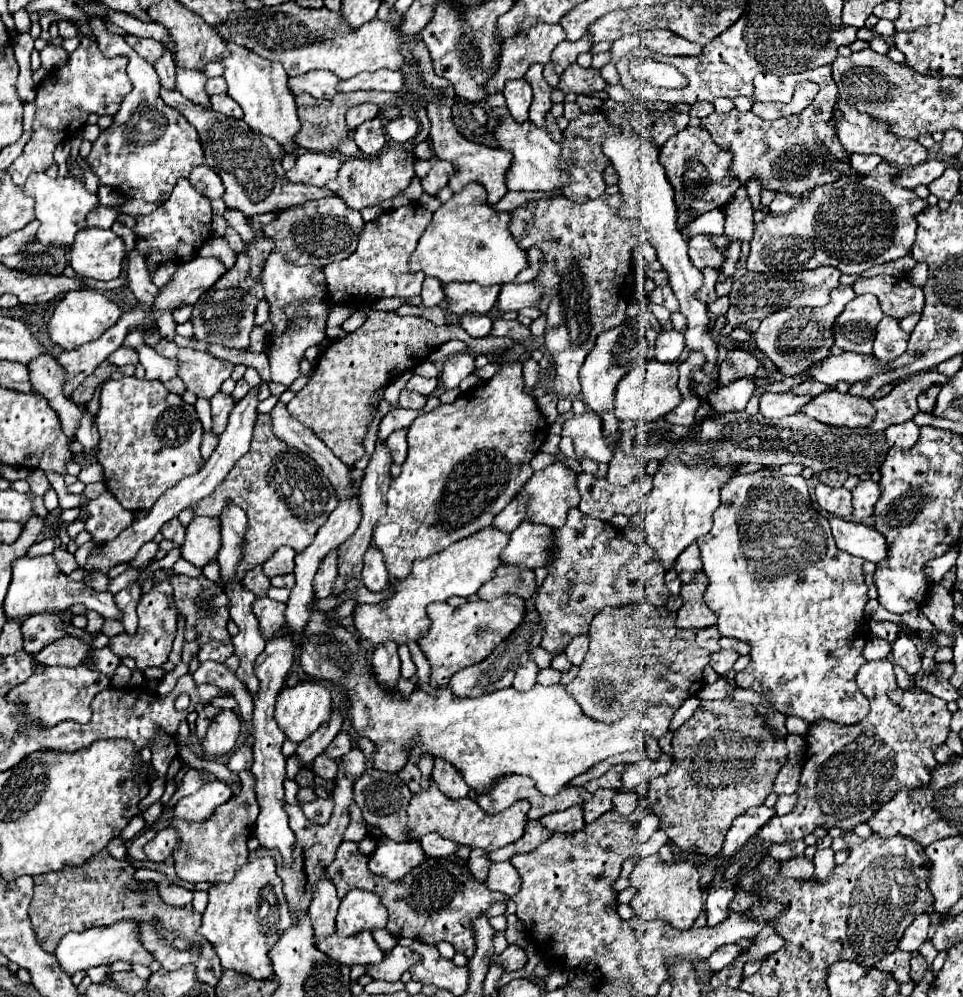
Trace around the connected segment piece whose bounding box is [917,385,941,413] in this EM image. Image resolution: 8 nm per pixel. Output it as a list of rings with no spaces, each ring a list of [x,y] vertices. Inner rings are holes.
[[[931,385],[931,389],[925,389],[921,395],[919,395],[919,409],[925,411],[925,413],[931,413],[931,409],[935,407],[935,399],[937,399],[937,393],[939,393],[939,385]]]

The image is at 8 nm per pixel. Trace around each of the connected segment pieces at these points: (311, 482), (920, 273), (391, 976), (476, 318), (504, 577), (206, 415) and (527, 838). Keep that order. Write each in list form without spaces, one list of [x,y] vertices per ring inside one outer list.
[[[261,413],[255,423],[251,449],[235,463],[225,481],[215,493],[197,503],[195,515],[219,515],[227,501],[233,501],[247,513],[247,531],[243,545],[243,561],[239,563],[237,577],[259,563],[265,563],[275,549],[289,545],[295,551],[303,551],[323,525],[331,511],[337,507],[337,495],[323,477],[323,471],[311,457],[291,449],[285,441],[271,433],[271,415]]]
[[[917,263],[908,273],[907,278],[911,281],[912,285],[923,287],[928,279],[928,266],[926,263]]]
[[[393,947],[389,953],[385,953],[383,961],[379,965],[365,965],[367,975],[373,979],[383,979],[383,981],[399,981],[403,971],[407,971],[413,963],[419,961],[419,955],[413,953],[407,947]]]
[[[463,315],[459,325],[471,337],[487,337],[491,331],[491,319],[487,315]]]
[[[499,565],[495,577],[481,585],[477,595],[483,601],[497,599],[501,595],[517,595],[521,599],[533,597],[537,591],[535,573],[531,569],[519,569],[513,565]]]
[[[209,399],[197,401],[197,403],[195,403],[195,409],[197,409],[197,413],[199,413],[199,419],[201,419],[201,423],[203,423],[205,433],[217,435],[217,433],[213,431],[213,425],[211,425],[211,403],[209,403]]]
[[[527,821],[525,825],[525,833],[517,843],[511,843],[507,847],[501,847],[497,851],[489,853],[491,861],[505,861],[505,855],[515,855],[515,853],[529,853],[535,847],[539,847],[543,841],[547,841],[551,837],[551,831],[545,829],[539,821]]]

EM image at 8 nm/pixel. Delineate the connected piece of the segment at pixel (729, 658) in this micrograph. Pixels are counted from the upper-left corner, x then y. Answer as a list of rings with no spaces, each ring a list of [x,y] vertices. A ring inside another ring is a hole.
[[[717,651],[717,653],[711,653],[711,661],[709,665],[719,673],[719,675],[725,675],[733,663],[739,659],[739,653],[735,651]]]

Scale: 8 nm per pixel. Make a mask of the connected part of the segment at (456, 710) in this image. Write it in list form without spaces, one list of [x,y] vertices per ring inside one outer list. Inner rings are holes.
[[[315,611],[303,643],[307,643],[307,649],[301,649],[303,671],[317,679],[339,681],[339,687],[351,699],[349,719],[355,731],[377,745],[373,765],[381,771],[395,773],[403,769],[407,763],[405,745],[411,741],[417,743],[419,739],[423,753],[445,757],[477,793],[489,789],[501,775],[519,773],[531,777],[543,795],[553,797],[563,785],[595,763],[625,751],[643,751],[639,723],[645,711],[635,705],[627,705],[623,711],[613,709],[621,719],[609,725],[587,717],[563,683],[549,687],[535,683],[527,693],[507,687],[475,699],[457,699],[449,689],[441,689],[435,695],[413,691],[411,699],[405,701],[399,693],[389,697],[387,691],[377,685],[367,669],[363,645],[345,627],[329,623],[323,613]]]

